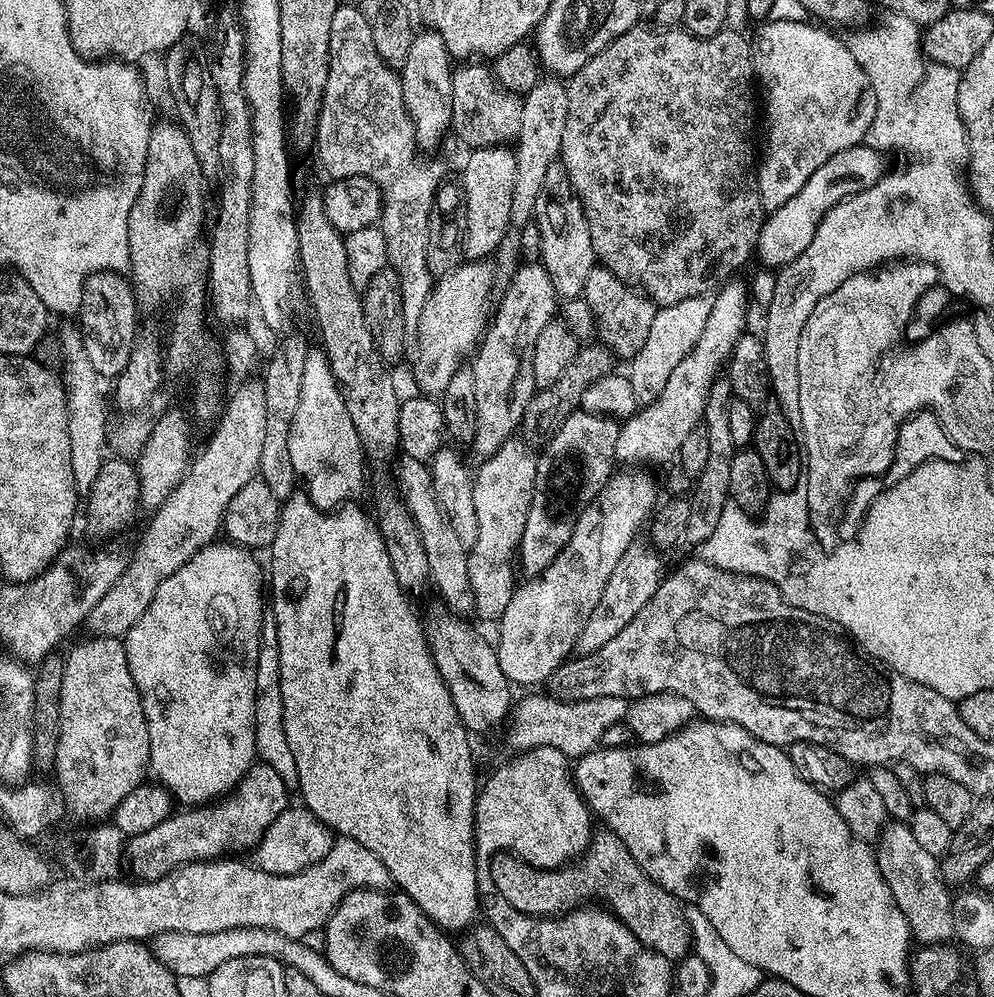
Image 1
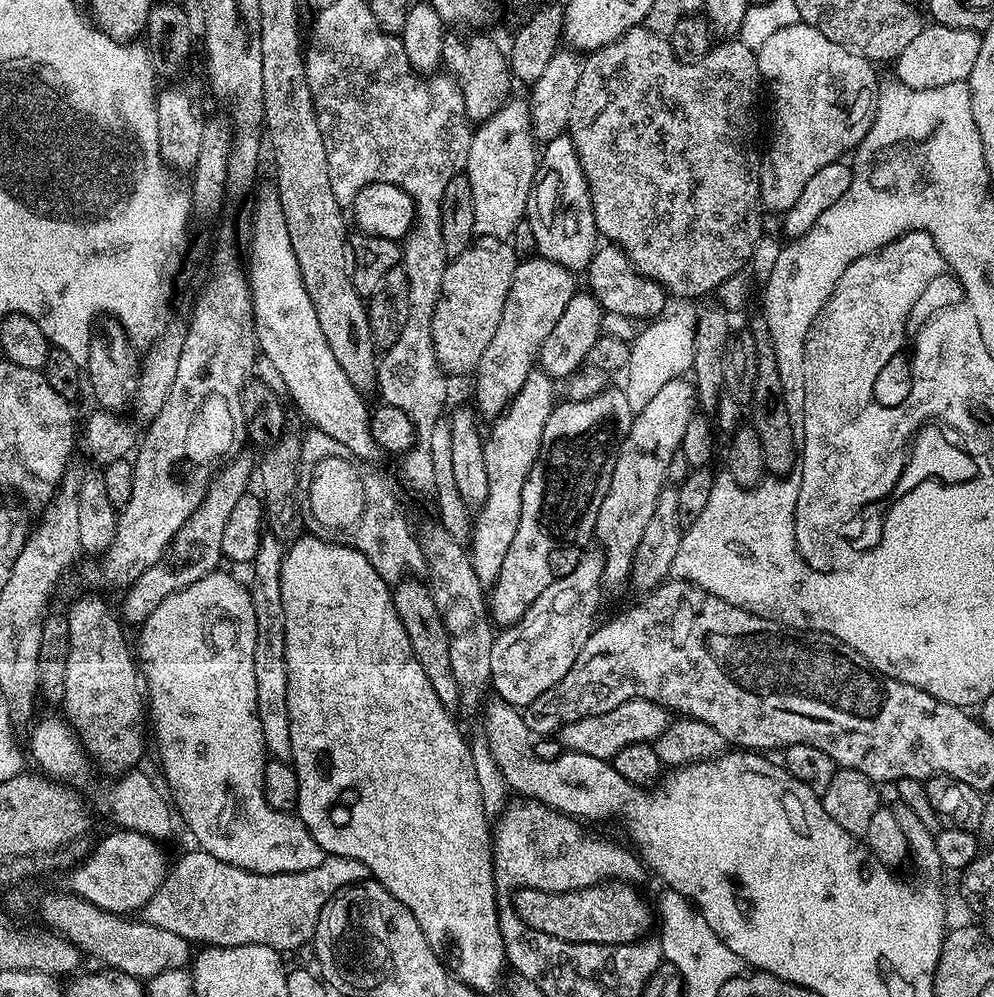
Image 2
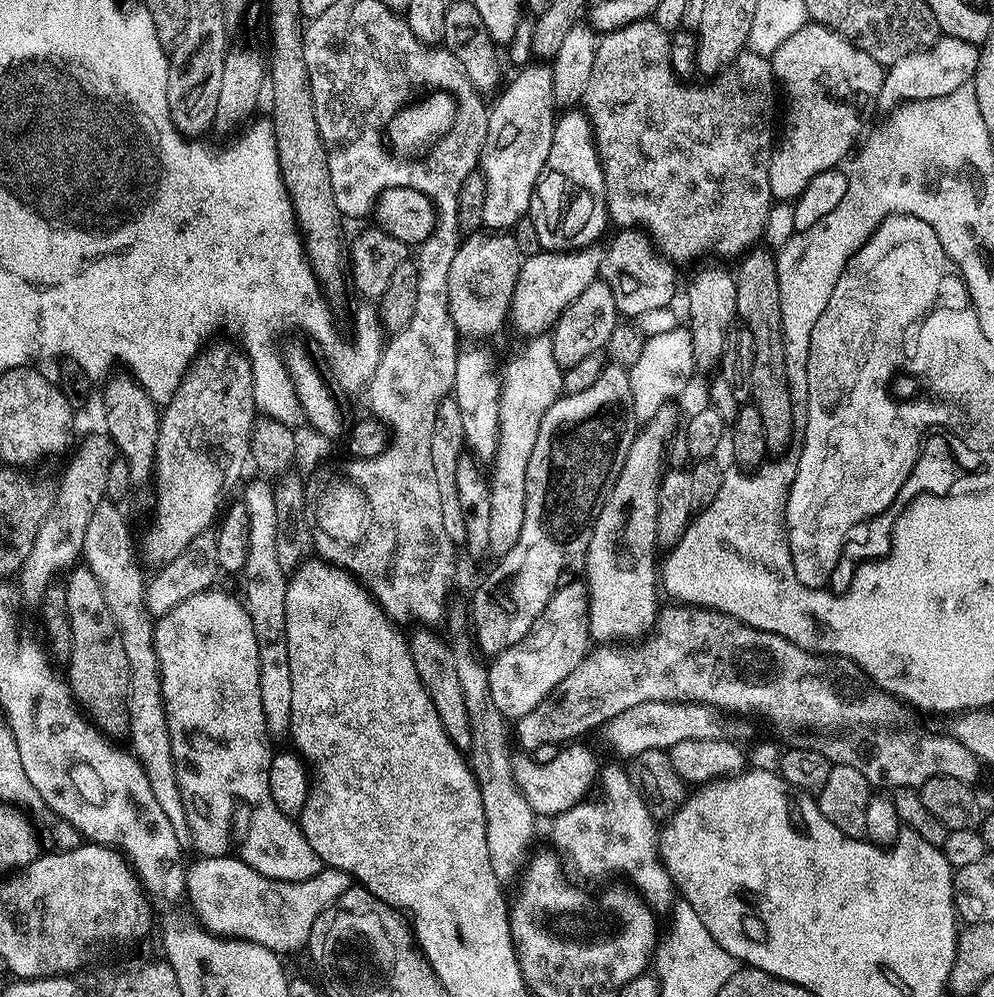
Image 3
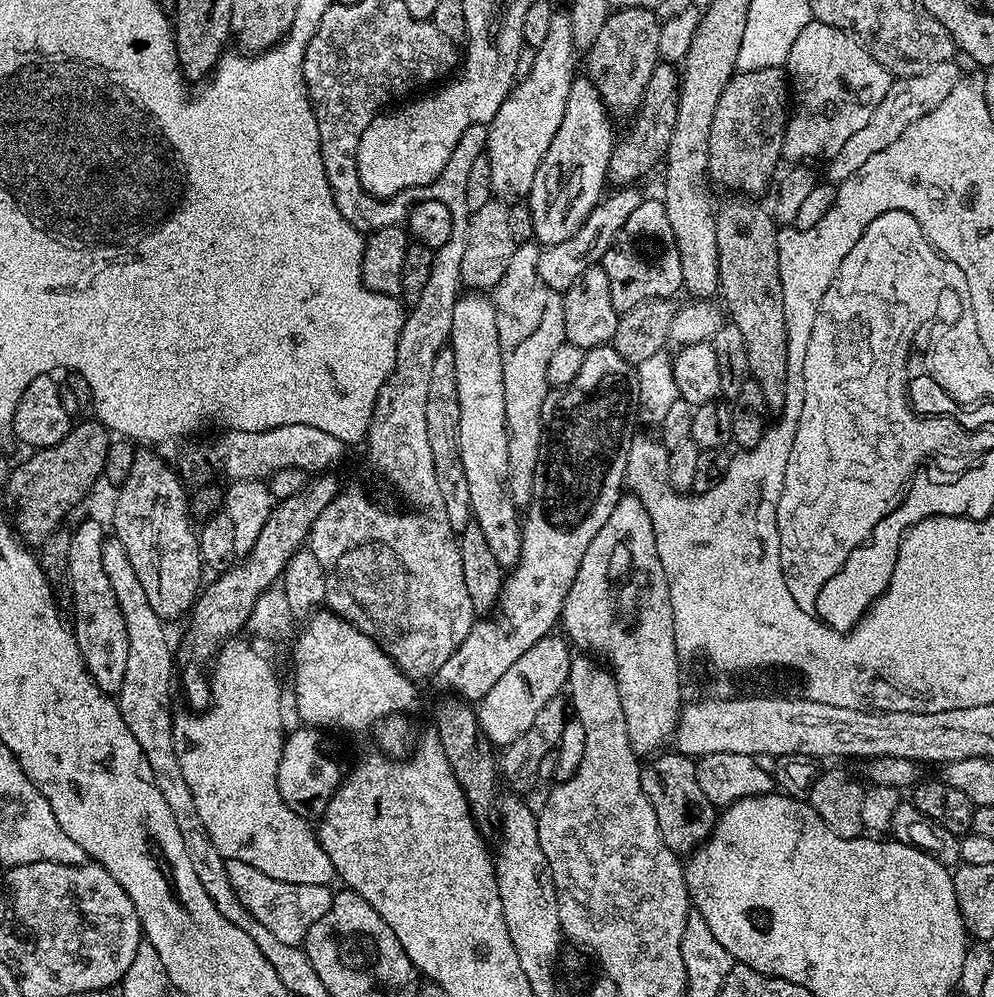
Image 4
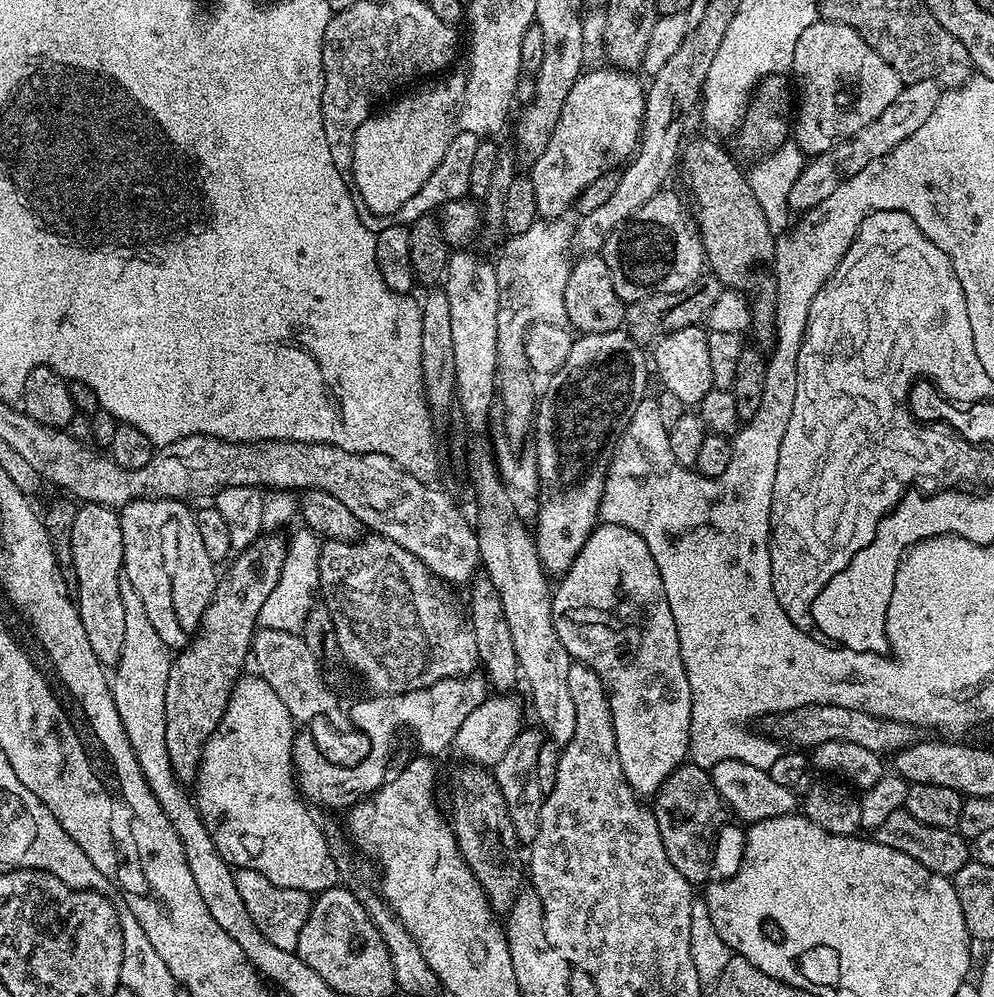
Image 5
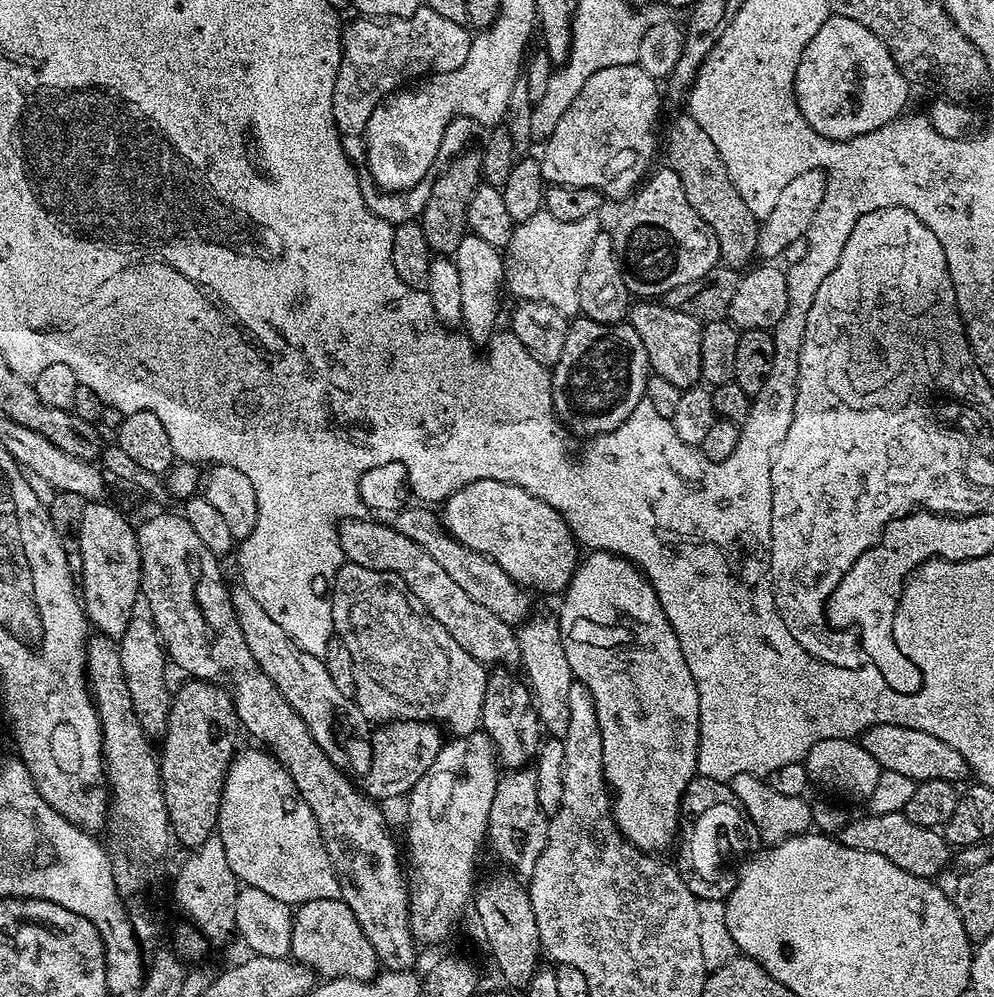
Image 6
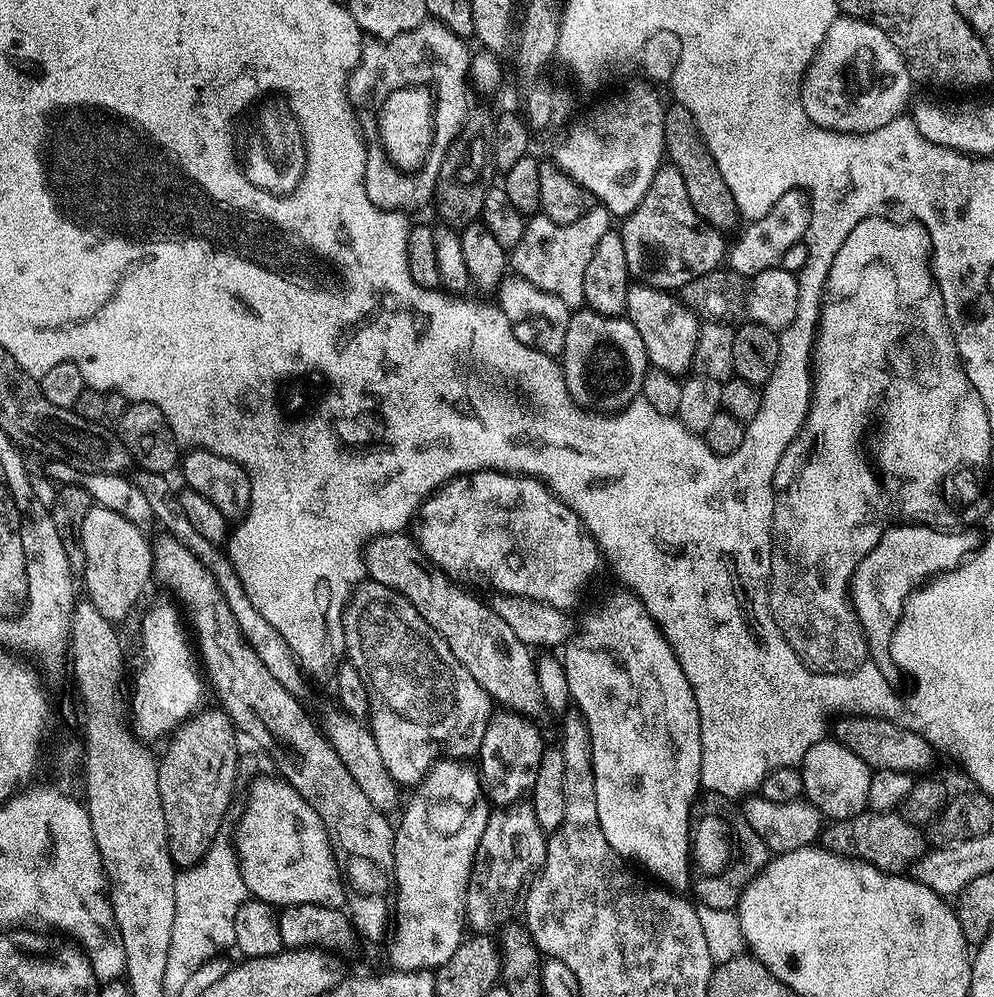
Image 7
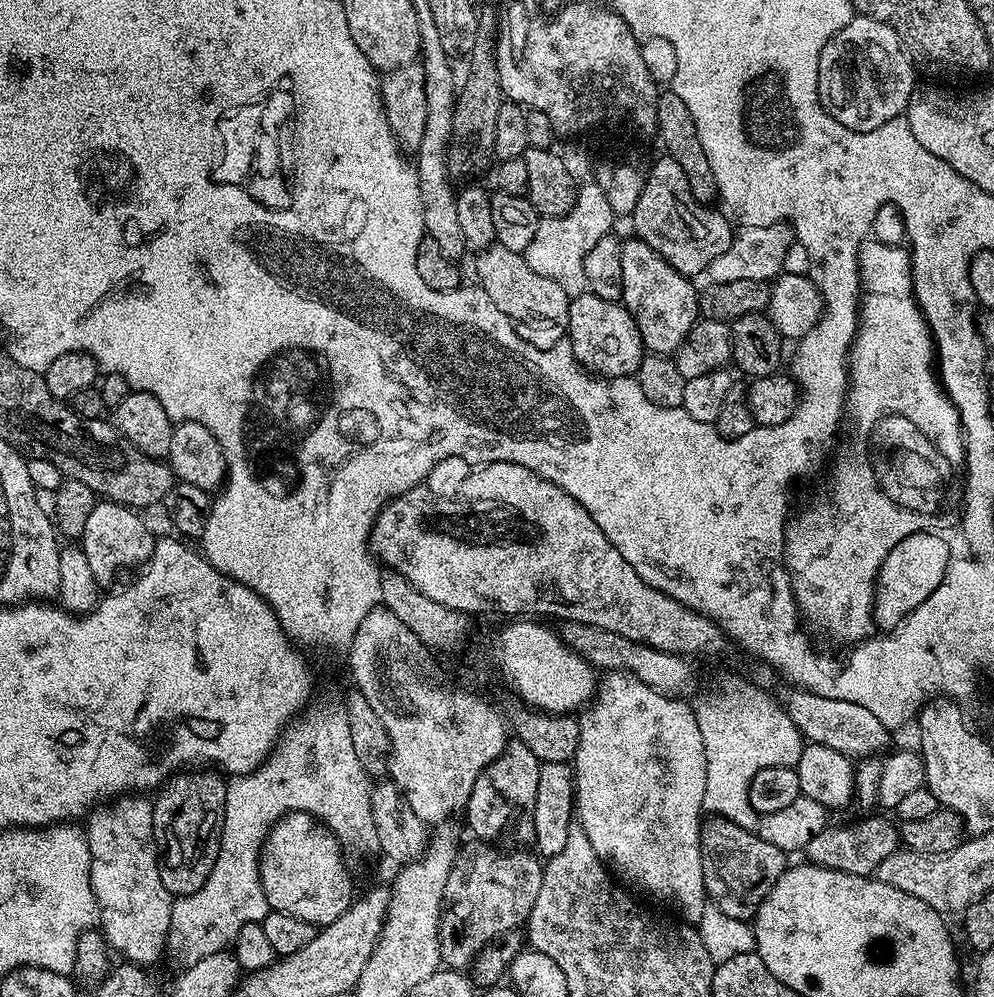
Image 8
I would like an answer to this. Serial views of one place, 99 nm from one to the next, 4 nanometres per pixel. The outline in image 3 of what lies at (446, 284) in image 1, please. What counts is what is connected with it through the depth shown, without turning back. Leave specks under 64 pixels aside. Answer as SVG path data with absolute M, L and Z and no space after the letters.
M481 230L469 233L450 262L450 312L461 334L492 334L498 331L511 311L522 257L511 233Z

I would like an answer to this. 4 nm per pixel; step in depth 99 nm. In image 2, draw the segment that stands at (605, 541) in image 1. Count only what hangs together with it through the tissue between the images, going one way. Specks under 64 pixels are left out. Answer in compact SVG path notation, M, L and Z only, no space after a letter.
M581 555L576 561L574 570L570 570L566 578L553 580L550 586L546 586L546 590L542 590L542 594L538 594L538 598L534 598L530 610L526 610L526 614L518 623L505 627L501 631L504 633L501 636L499 633L493 639L490 650L490 674L492 675L490 688L493 693L496 691L501 696L499 699L505 705L508 703L526 706L534 702L538 694L546 694L546 690L550 690L558 682L562 682L562 678L566 678L570 666L574 666L578 654L582 654L582 646L586 646L586 642L592 637L597 627L596 611L600 608L600 587L605 587L605 584L603 555Z

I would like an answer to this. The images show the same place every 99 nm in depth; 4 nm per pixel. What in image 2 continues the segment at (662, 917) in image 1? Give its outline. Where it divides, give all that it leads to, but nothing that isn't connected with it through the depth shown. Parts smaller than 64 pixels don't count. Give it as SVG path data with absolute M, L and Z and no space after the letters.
M605 882L593 888L583 888L573 892L543 892L533 888L517 888L512 902L520 922L526 929L533 928L542 934L562 938L562 942L575 944L635 944L643 941L648 927L654 924L654 908L640 897L639 887L623 882Z

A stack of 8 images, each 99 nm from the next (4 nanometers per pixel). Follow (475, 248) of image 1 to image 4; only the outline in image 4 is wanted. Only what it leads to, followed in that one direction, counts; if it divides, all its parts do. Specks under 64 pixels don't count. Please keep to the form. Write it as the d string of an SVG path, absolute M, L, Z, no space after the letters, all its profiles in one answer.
M553 11L550 18L550 30L542 46L532 53L532 65L528 73L519 77L512 93L498 106L488 129L488 146L486 155L490 162L490 182L492 195L504 202L520 202L537 187L536 175L554 134L566 114L566 98L570 98L570 86L575 82L576 56L574 34L570 30L570 18L567 11Z

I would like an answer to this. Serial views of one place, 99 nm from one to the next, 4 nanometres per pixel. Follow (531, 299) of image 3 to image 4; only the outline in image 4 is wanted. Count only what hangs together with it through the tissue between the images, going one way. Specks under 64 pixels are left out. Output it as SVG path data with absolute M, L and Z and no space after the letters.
M629 186L613 191L613 196L605 195L573 236L566 238L566 242L549 243L549 248L545 247L541 251L538 258L538 274L542 282L546 282L546 286L563 294L570 286L574 286L574 282L578 282L578 278L586 269L597 267L603 261L606 250L616 239L618 230L626 226L626 218L634 214L634 210L641 202L642 193L638 189L639 187Z

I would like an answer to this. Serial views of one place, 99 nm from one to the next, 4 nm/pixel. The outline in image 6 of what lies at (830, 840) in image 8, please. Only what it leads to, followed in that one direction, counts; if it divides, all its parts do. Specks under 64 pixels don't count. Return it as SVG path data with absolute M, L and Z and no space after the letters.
M903 812L894 814L863 814L857 818L849 819L848 825L838 833L842 846L850 846L854 850L870 850L874 854L882 854L882 858L890 858L894 866L902 866L915 876L929 878L939 877L939 872L948 864L948 859L953 859L954 848L944 839L943 831L926 826L917 826L910 822Z

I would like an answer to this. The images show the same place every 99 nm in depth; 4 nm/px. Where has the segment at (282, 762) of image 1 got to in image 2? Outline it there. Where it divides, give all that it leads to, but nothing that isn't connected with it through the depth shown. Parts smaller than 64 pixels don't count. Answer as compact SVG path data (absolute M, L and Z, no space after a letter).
M265 531L258 554L252 560L252 584L250 591L254 602L254 622L258 626L258 638L254 638L254 686L258 686L258 718L262 718L262 738L267 755L273 760L291 761L290 750L290 714L286 706L288 689L288 671L286 670L286 610L282 610L282 562L286 548L275 535Z

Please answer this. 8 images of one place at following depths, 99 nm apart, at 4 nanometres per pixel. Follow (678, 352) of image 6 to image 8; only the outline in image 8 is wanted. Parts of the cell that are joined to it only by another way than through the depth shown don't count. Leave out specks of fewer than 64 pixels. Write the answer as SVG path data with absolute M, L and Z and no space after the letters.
M625 239L620 246L622 254L622 301L630 315L636 319L638 334L645 349L658 356L672 356L682 346L686 334L701 315L701 297L689 277L684 276L666 258L662 258L646 242Z

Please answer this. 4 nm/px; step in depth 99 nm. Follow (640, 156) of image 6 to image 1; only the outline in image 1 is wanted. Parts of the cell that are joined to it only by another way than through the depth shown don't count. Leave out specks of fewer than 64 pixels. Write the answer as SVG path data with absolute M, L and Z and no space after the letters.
M559 162L552 164L550 170L546 170L546 178L542 178L534 223L541 234L540 259L550 274L550 282L554 282L557 297L565 301L583 297L586 278L590 275L590 270L597 267L598 261L590 242L590 226L586 222L584 207L580 205L580 200L568 181L566 170Z

